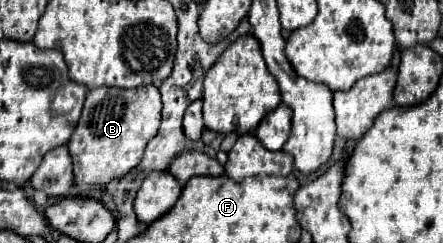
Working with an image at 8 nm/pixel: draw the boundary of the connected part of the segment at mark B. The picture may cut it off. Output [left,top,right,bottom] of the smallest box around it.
[68,86,162,194]

